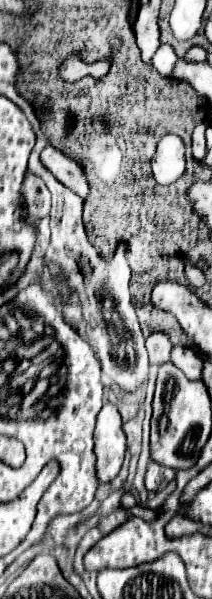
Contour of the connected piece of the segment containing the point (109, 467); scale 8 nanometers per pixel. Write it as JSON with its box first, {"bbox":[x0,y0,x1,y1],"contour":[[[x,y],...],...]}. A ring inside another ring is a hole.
{"bbox":[93,404,127,482],"contour":[[[103,404],[101,412],[97,414],[93,440],[97,454],[97,478],[99,482],[109,482],[119,474],[127,448],[127,436],[121,428],[121,416],[115,404]]]}

